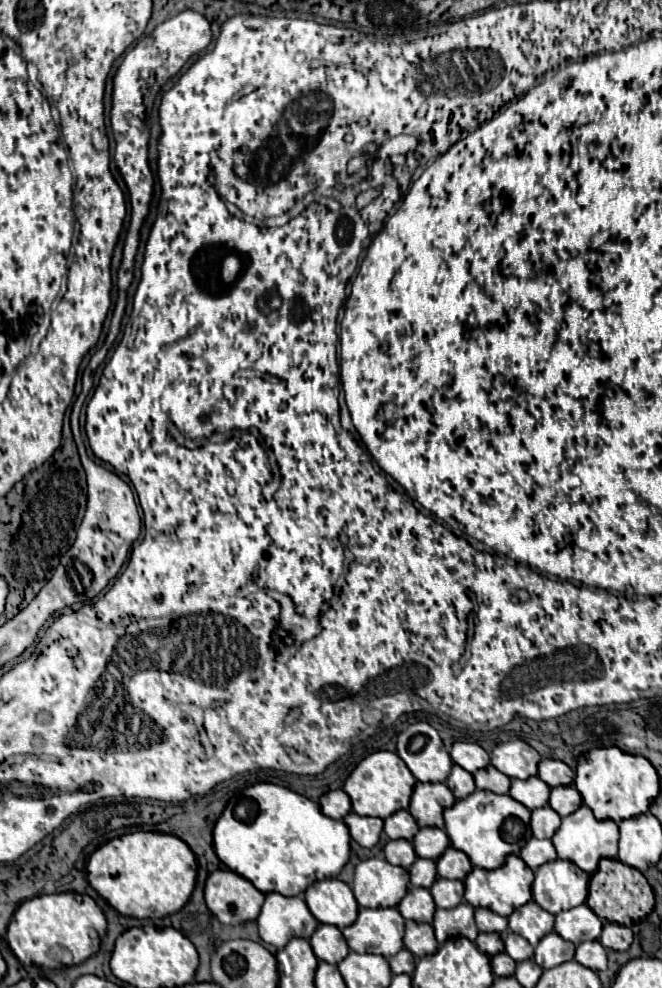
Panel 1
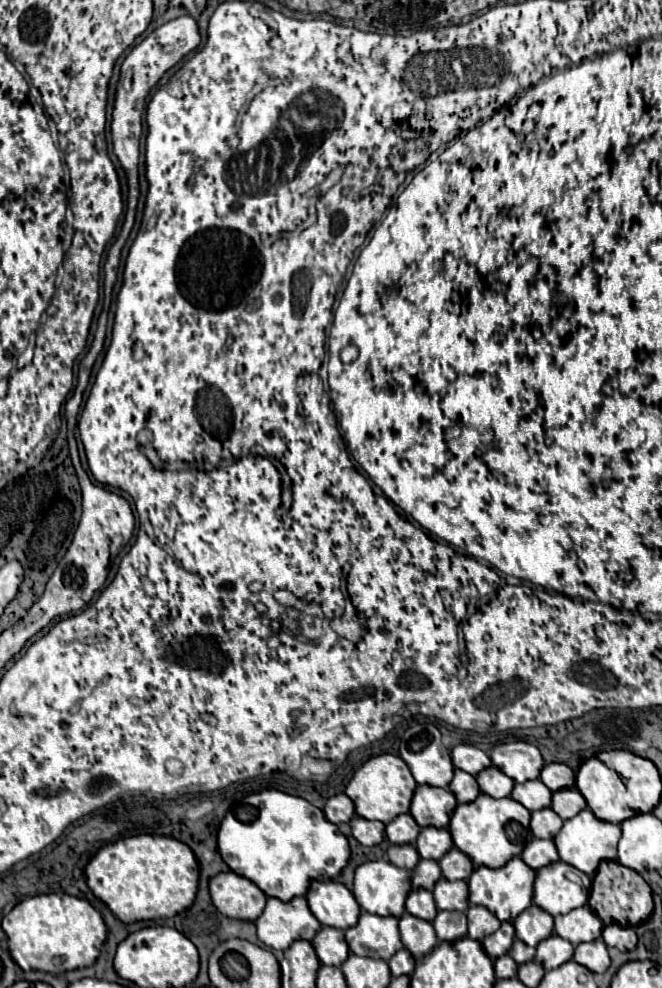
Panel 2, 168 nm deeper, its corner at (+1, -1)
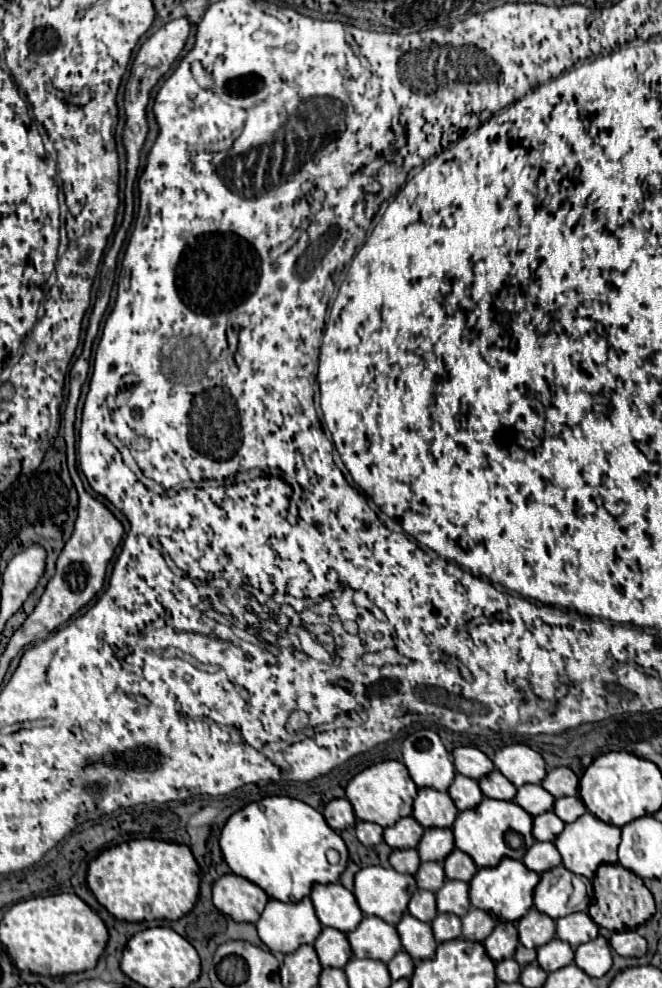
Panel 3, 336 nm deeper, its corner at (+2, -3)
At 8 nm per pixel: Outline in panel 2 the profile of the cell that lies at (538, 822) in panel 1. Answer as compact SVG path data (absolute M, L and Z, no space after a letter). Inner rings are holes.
M549 807L531 813L531 831L539 839L553 839L559 833L561 825L563 825L561 817Z

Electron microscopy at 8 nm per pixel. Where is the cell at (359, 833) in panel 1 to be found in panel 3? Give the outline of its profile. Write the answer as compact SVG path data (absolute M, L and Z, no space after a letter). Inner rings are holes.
M358 821L356 823L356 837L366 847L382 843L382 833L384 833L384 829L376 823L368 823L368 821Z

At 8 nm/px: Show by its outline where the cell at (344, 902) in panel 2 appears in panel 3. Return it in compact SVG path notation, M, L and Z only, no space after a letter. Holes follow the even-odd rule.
M340 883L330 885L314 885L312 903L316 907L316 915L322 925L338 929L342 933L350 933L362 921L362 911L356 903L352 891L348 891Z

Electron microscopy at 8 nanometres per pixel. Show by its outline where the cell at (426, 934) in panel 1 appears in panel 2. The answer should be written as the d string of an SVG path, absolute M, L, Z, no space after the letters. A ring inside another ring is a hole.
M405 913L399 919L399 931L401 931L401 941L403 941L405 949L409 949L417 961L421 961L437 945L433 925L425 919L413 917L409 913Z

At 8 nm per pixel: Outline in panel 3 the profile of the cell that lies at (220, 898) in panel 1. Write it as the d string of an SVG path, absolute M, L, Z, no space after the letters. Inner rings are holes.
M228 873L220 877L214 887L214 905L234 921L256 923L268 903L268 895L252 881Z

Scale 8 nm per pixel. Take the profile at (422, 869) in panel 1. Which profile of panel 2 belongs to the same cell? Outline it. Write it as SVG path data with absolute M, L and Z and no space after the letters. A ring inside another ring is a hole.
M421 859L417 863L417 867L413 869L413 875L411 875L411 881L413 881L413 887L419 889L433 889L435 883L441 879L441 869L439 869L439 863L437 861L429 861L429 859Z

